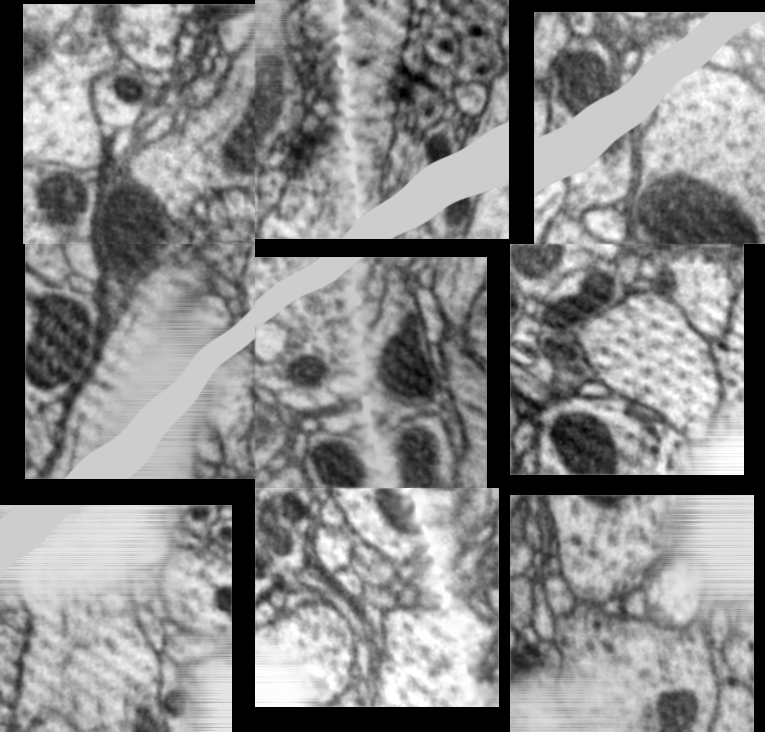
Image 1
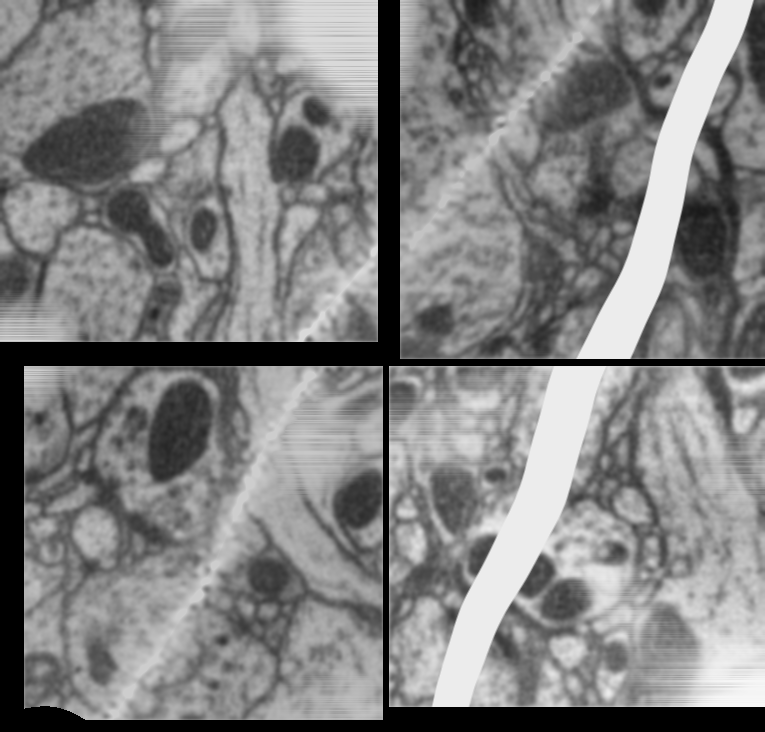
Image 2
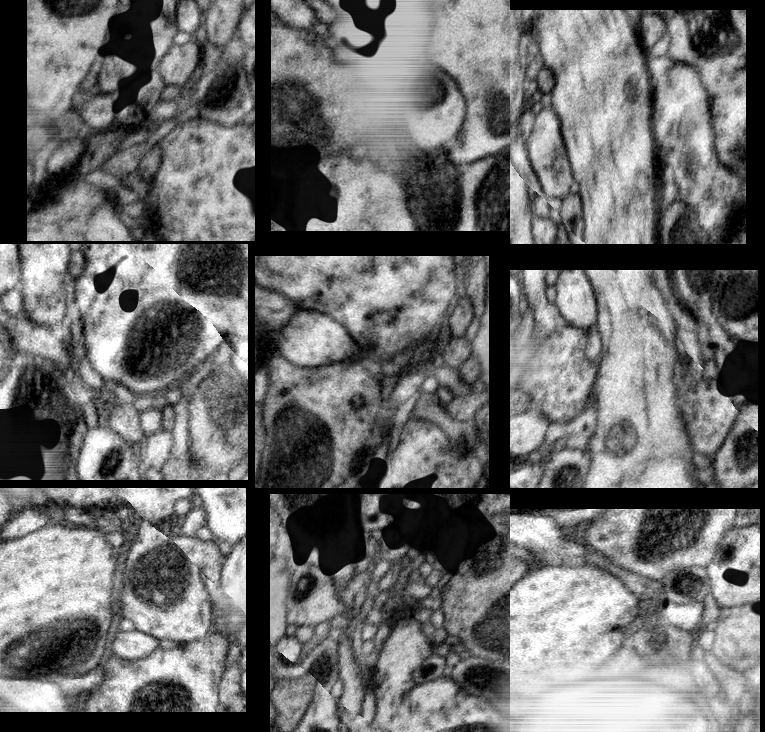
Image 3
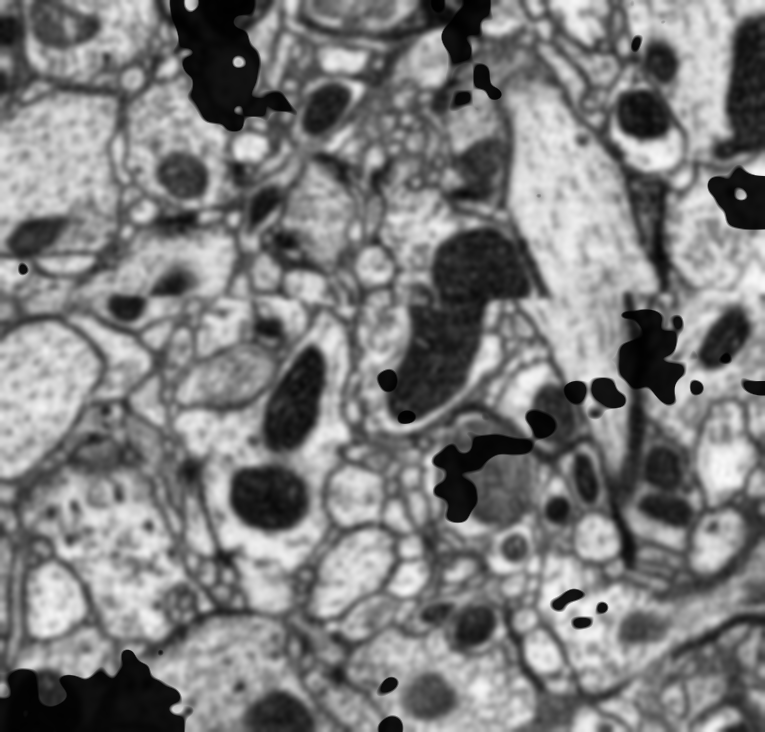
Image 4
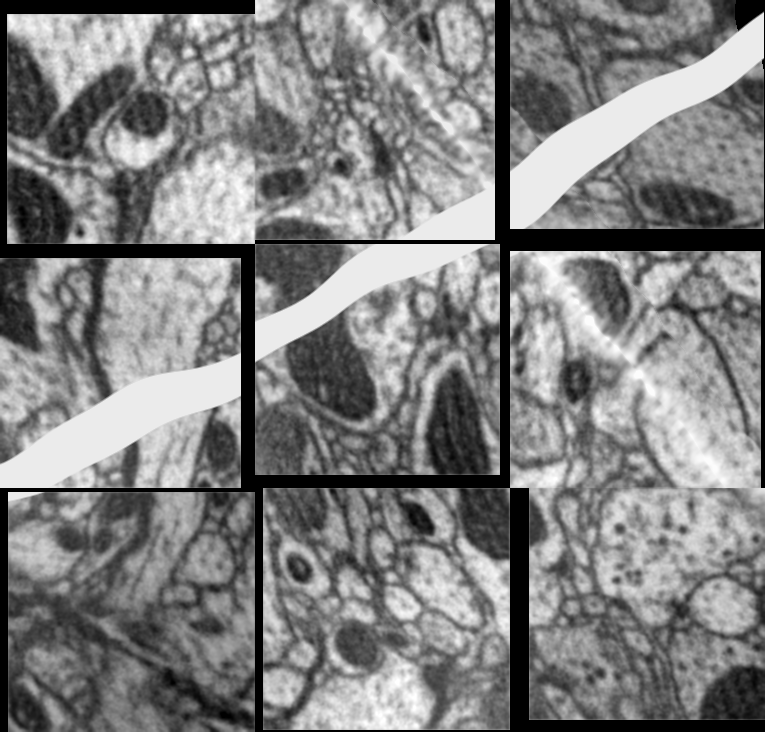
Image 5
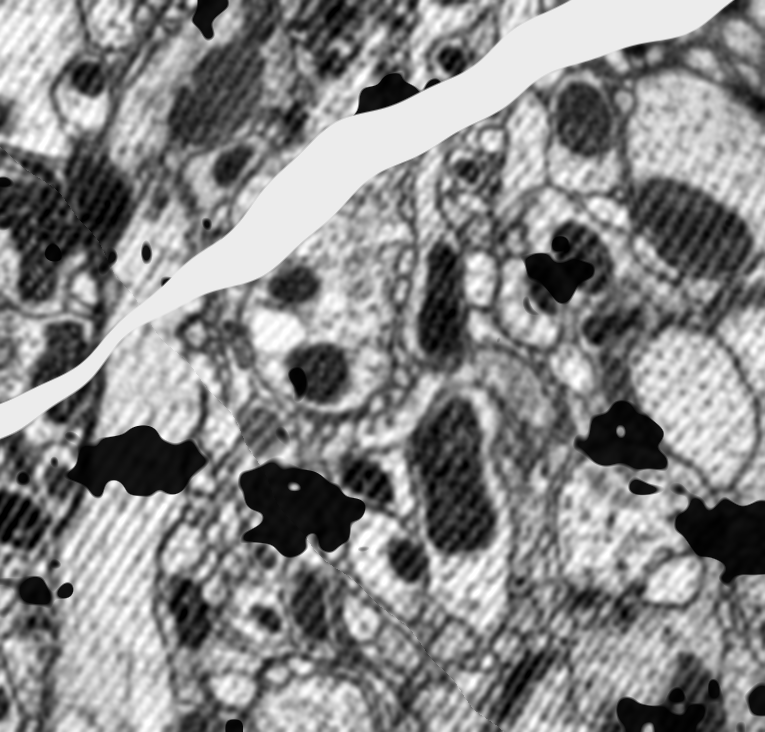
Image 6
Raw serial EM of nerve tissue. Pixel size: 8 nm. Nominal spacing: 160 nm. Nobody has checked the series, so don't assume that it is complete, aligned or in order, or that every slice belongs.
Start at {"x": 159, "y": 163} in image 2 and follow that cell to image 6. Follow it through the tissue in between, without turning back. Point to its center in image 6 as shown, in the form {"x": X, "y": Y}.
{"x": 647, "y": 254}

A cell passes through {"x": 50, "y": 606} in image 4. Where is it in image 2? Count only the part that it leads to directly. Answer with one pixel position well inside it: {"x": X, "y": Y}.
{"x": 95, "y": 530}

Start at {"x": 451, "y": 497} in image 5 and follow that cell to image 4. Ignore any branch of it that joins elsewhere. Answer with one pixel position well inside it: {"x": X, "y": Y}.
{"x": 257, "y": 465}

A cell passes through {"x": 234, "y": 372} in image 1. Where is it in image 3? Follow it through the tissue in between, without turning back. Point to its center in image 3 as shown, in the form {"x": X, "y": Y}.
{"x": 545, "y": 155}

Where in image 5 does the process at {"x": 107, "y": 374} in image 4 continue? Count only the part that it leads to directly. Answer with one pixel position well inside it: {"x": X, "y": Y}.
{"x": 656, "y": 286}

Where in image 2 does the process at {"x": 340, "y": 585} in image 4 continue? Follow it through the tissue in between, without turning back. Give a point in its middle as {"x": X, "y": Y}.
{"x": 376, "y": 501}

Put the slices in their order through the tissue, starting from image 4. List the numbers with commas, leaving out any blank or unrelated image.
4, 5, 3, 6, 1, 2

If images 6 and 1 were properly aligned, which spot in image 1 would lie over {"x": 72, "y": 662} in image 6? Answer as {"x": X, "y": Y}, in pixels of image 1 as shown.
{"x": 59, "y": 656}

